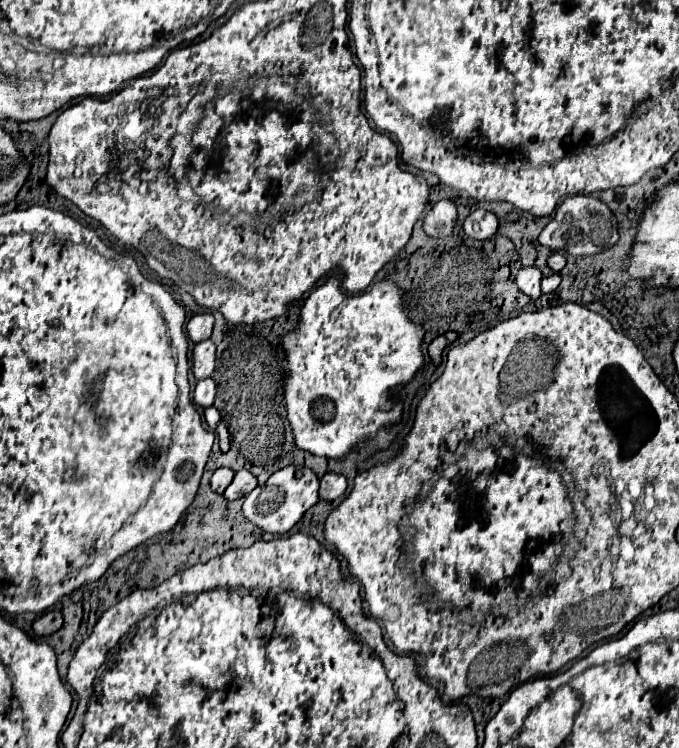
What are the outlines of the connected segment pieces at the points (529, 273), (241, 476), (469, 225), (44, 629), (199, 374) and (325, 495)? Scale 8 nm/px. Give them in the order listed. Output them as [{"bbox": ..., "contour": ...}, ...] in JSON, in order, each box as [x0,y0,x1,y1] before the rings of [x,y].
[{"bbox":[516,268,542,300],"contour":[[[520,268],[518,276],[516,276],[518,288],[520,288],[530,300],[538,300],[538,298],[542,296],[540,280],[542,280],[542,274],[540,274],[538,268]]]},{"bbox":[224,472,258,500],"contour":[[[236,472],[234,480],[228,484],[228,488],[224,490],[224,498],[226,500],[236,500],[236,498],[244,498],[246,494],[250,494],[254,488],[258,486],[256,478],[250,472]]]},{"bbox":[464,210,498,240],"contour":[[[472,210],[464,220],[464,232],[474,240],[488,240],[498,232],[498,218],[488,210]]]},{"bbox":[34,612,62,636],"contour":[[[46,612],[34,622],[34,632],[38,636],[54,634],[62,626],[62,614],[60,612]]]},{"bbox":[192,338,216,380],"contour":[[[210,338],[202,340],[194,346],[194,350],[192,350],[192,372],[194,372],[196,380],[210,378],[210,374],[214,372],[214,362],[216,362],[214,352],[216,352],[216,346]]]},{"bbox":[320,472,346,500],"contour":[[[328,472],[322,480],[320,480],[320,500],[336,500],[346,492],[346,478],[340,474],[332,474]]]}]

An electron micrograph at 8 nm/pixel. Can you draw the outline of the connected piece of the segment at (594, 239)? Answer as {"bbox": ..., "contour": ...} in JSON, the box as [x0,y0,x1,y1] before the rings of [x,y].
{"bbox":[538,196,618,256],"contour":[[[570,196],[556,208],[554,218],[540,232],[538,240],[542,246],[548,246],[550,250],[562,250],[572,256],[600,254],[616,244],[618,222],[612,210],[596,196]]]}

